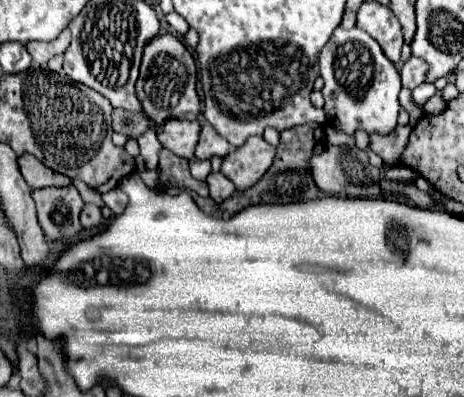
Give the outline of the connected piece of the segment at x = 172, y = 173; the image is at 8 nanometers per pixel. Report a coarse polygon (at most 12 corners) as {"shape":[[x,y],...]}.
{"shape":[[167,148],[159,152],[159,176],[171,186],[189,188],[207,198],[207,184],[197,182],[185,158]]}

